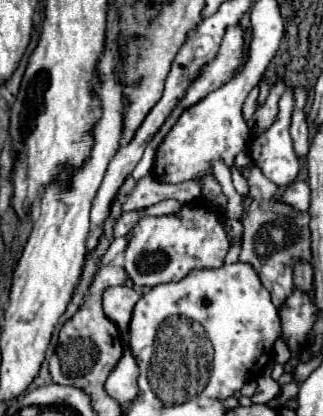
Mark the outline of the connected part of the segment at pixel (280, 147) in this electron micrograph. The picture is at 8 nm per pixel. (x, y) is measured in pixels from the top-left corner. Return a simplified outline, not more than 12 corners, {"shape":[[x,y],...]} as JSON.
{"shape":[[294,88],[272,128],[248,142],[254,164],[278,186],[300,168],[288,134]]}

